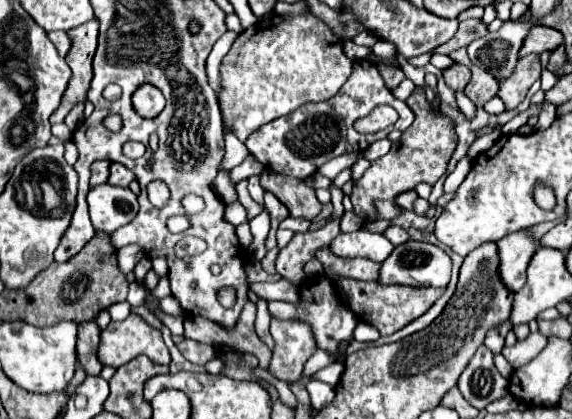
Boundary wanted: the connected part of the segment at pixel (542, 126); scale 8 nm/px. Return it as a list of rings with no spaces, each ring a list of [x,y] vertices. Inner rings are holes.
[[[544,105],[538,121],[534,127],[535,131],[543,131],[550,127],[551,123],[556,119],[556,107],[554,105]]]

